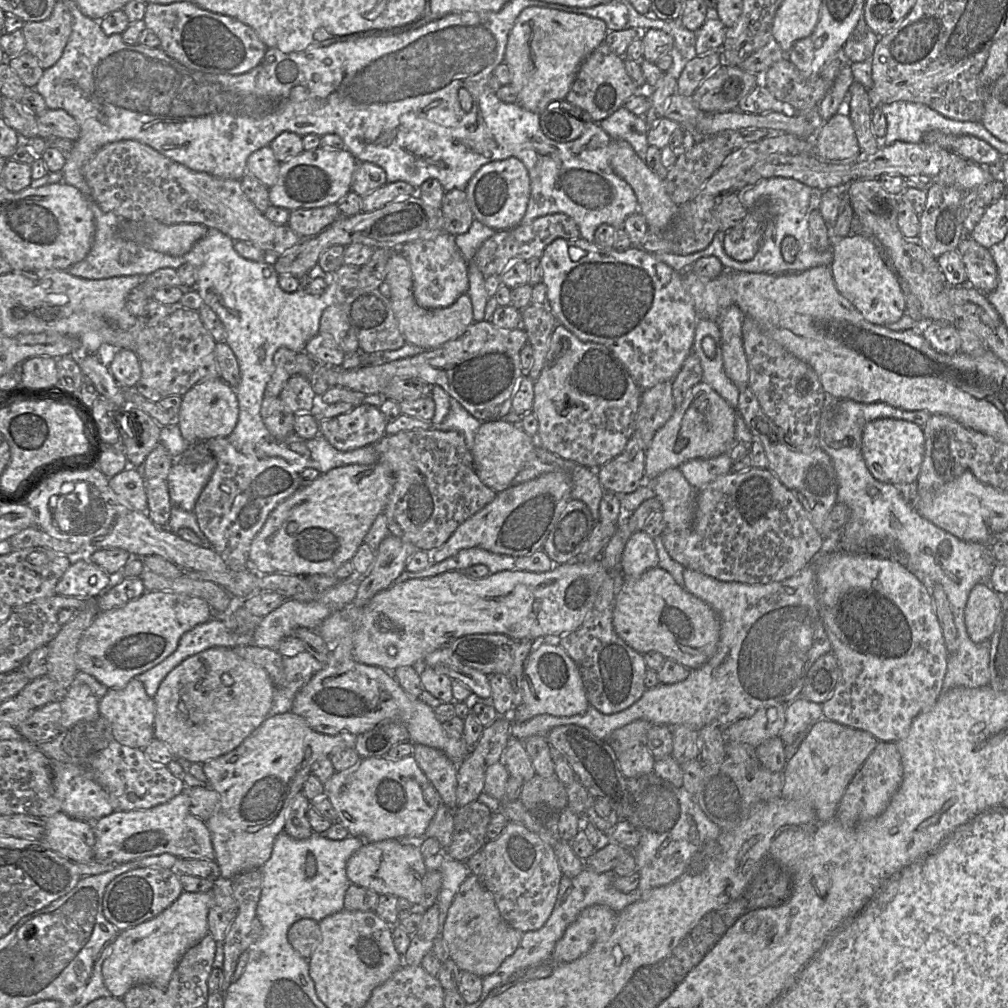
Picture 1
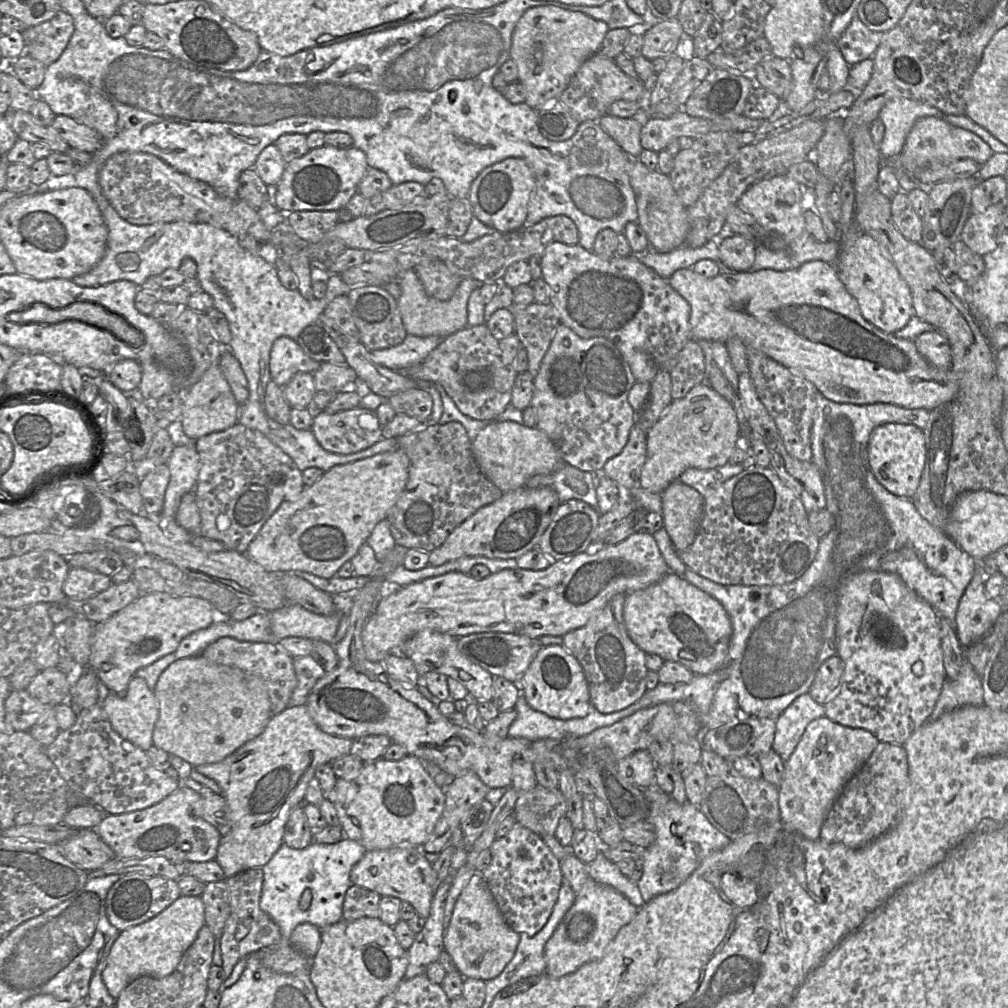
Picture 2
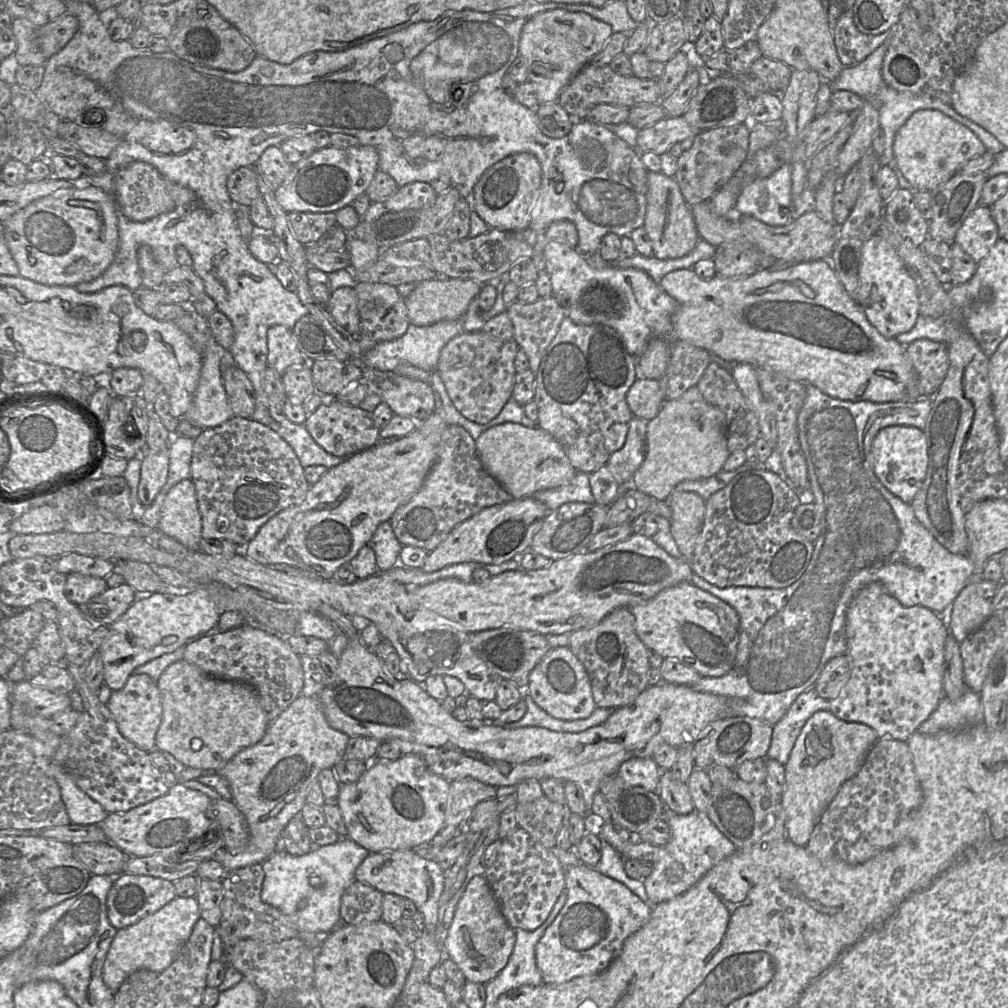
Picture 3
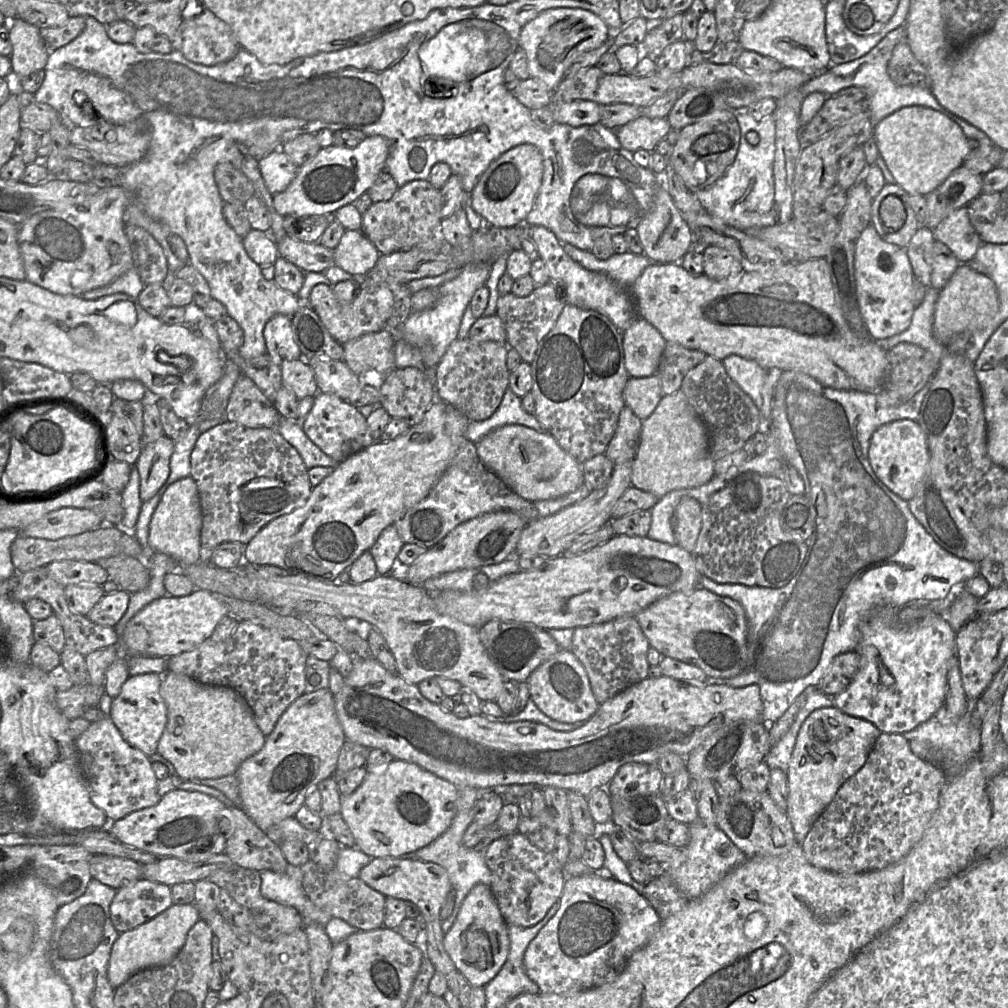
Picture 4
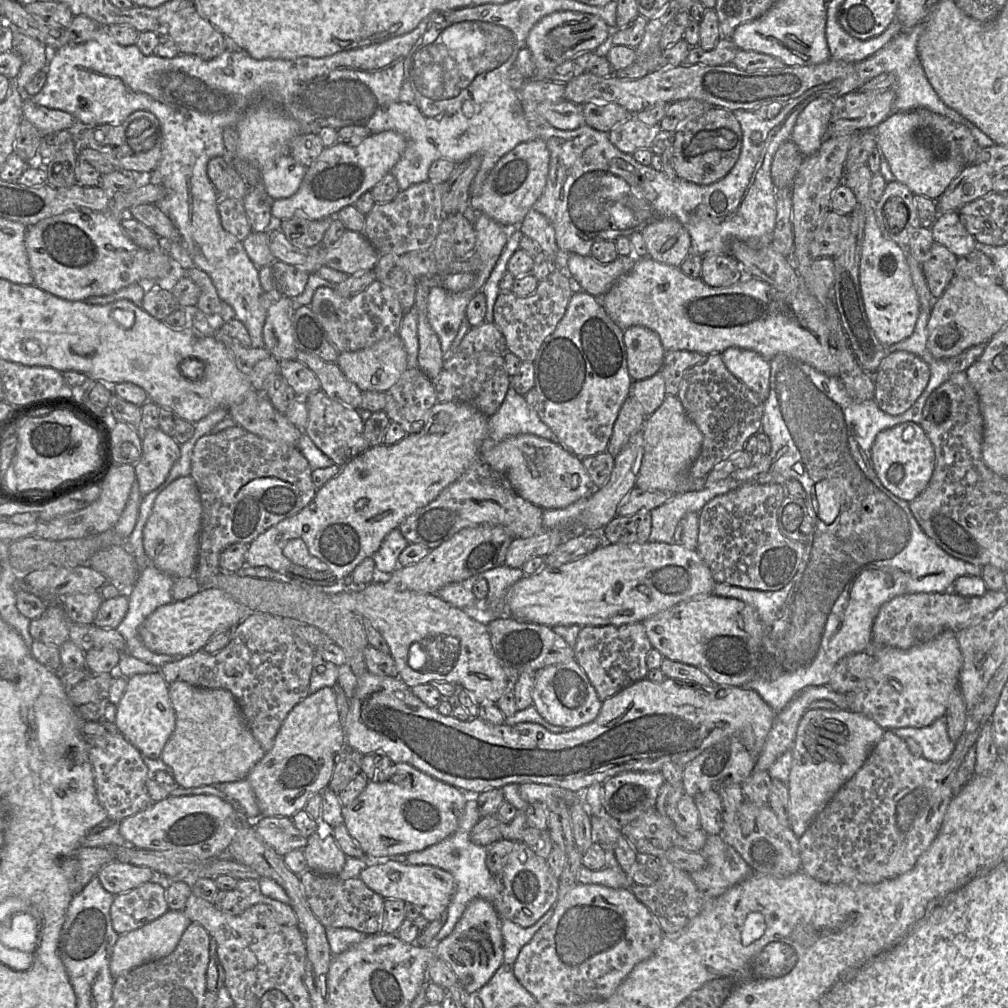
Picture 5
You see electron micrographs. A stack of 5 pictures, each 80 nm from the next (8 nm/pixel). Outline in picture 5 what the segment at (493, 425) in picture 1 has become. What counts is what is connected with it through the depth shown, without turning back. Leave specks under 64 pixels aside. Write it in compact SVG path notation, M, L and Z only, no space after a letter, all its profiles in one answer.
M519 434L508 437L498 442L489 450L481 452L480 456L491 468L501 472L508 478L519 496L540 507L542 510L565 508L580 499L586 499L595 489L579 457L572 454L561 444L533 434Z

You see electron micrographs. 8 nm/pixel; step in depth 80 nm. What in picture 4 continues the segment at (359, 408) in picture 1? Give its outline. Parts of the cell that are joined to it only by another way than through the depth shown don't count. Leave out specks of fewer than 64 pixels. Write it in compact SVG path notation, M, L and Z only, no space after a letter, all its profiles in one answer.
M318 392L310 412L300 421L307 437L326 455L341 463L377 442L371 436L366 420L355 405L337 395Z

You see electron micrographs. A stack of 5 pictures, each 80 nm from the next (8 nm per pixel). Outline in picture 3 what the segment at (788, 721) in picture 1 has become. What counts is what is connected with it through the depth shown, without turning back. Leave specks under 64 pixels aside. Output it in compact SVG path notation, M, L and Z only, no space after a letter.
M814 687L801 693L773 726L772 741L766 758L785 766L807 720L818 711L828 711L829 706L829 700L819 696Z

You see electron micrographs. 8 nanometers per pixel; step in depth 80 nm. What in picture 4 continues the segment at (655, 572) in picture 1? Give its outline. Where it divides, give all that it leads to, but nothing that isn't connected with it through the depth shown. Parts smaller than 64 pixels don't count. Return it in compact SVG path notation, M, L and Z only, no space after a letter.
M702 587L690 592L675 592L655 601L635 616L650 647L664 657L700 668L708 678L729 679L748 669L747 620L742 605L730 597L723 597Z

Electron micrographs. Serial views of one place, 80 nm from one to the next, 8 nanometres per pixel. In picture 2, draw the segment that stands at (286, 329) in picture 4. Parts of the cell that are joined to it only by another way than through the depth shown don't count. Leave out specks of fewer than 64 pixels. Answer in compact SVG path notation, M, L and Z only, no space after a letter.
M281 336L277 338L270 352L271 379L284 387L298 372L314 373L320 363L304 353L296 340Z

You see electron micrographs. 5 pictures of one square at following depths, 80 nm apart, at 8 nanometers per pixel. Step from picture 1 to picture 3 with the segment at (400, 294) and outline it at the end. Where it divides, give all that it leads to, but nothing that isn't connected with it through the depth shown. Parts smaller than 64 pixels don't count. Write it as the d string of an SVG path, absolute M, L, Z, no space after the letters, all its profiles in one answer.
M435 279L421 281L416 284L412 293L405 298L409 323L415 326L429 326L444 320L462 319L468 304L479 293L484 285L471 279Z

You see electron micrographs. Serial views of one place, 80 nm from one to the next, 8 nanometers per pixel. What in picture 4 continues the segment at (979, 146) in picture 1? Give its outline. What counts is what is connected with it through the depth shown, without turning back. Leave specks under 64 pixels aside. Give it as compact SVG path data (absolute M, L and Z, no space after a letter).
M923 106L904 107L874 128L880 156L898 184L909 195L926 196L961 167L974 148L961 127L945 114Z

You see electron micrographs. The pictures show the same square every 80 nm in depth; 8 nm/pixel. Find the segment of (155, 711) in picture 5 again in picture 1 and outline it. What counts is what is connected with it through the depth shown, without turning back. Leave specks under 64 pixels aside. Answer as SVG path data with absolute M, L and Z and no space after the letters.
M136 678L121 689L108 689L99 702L100 715L109 723L114 738L123 745L144 750L154 738L155 702Z

